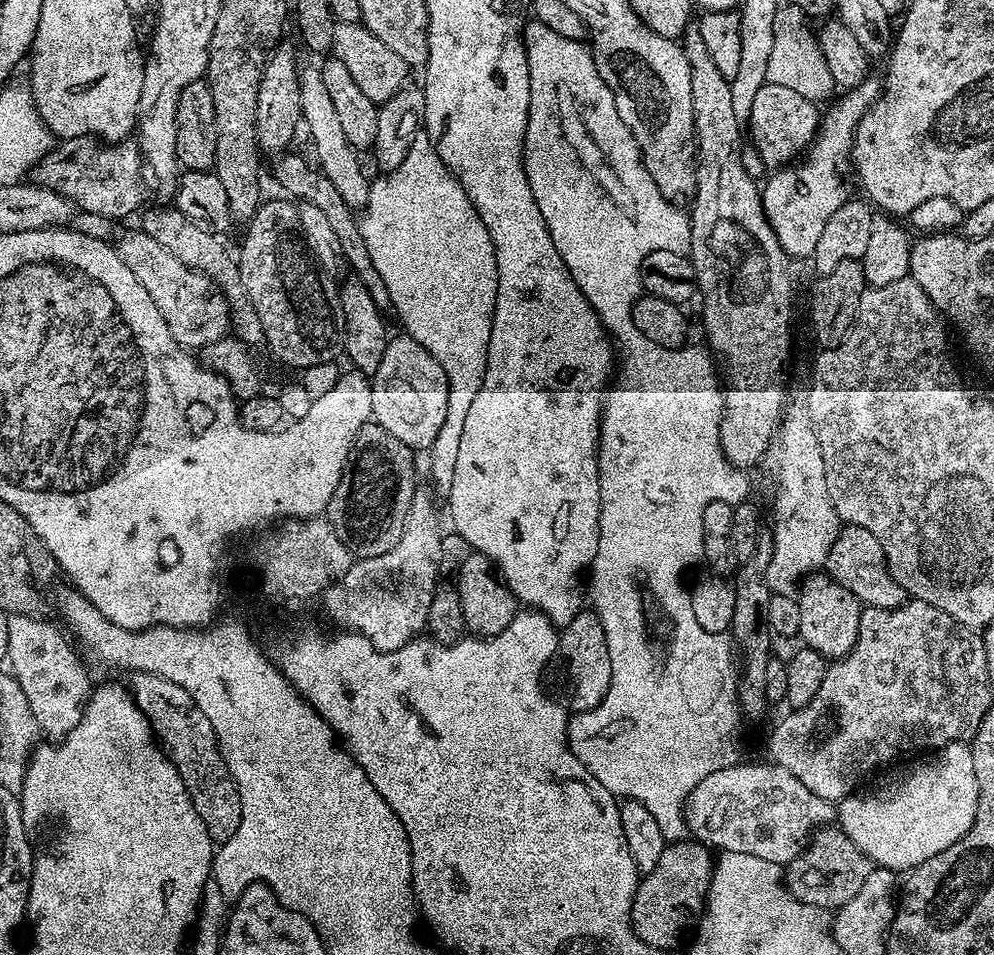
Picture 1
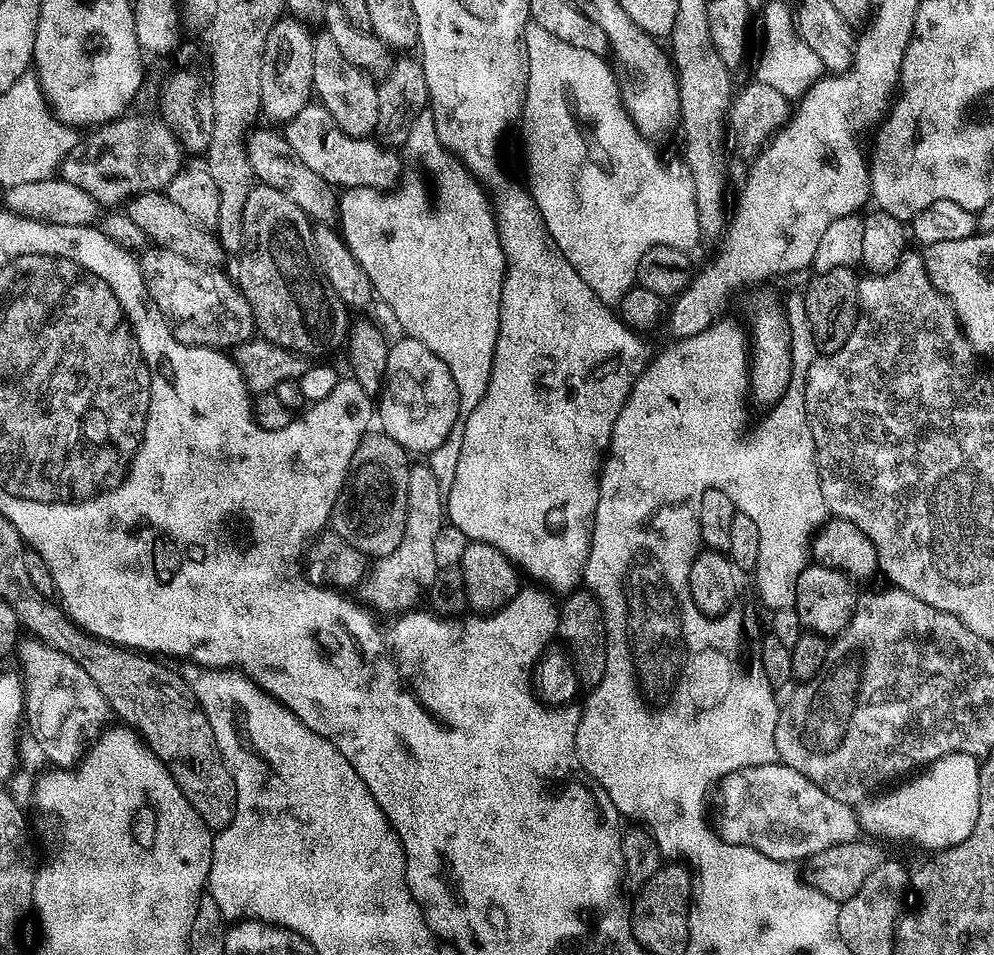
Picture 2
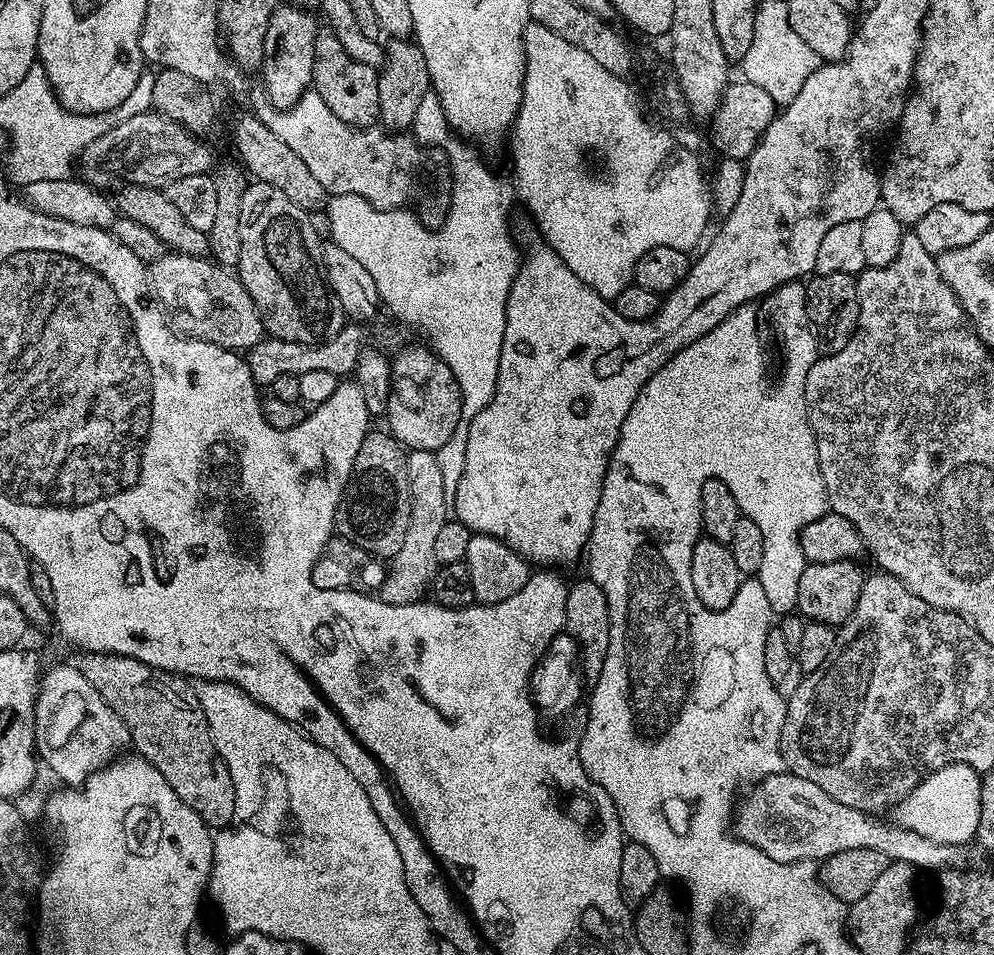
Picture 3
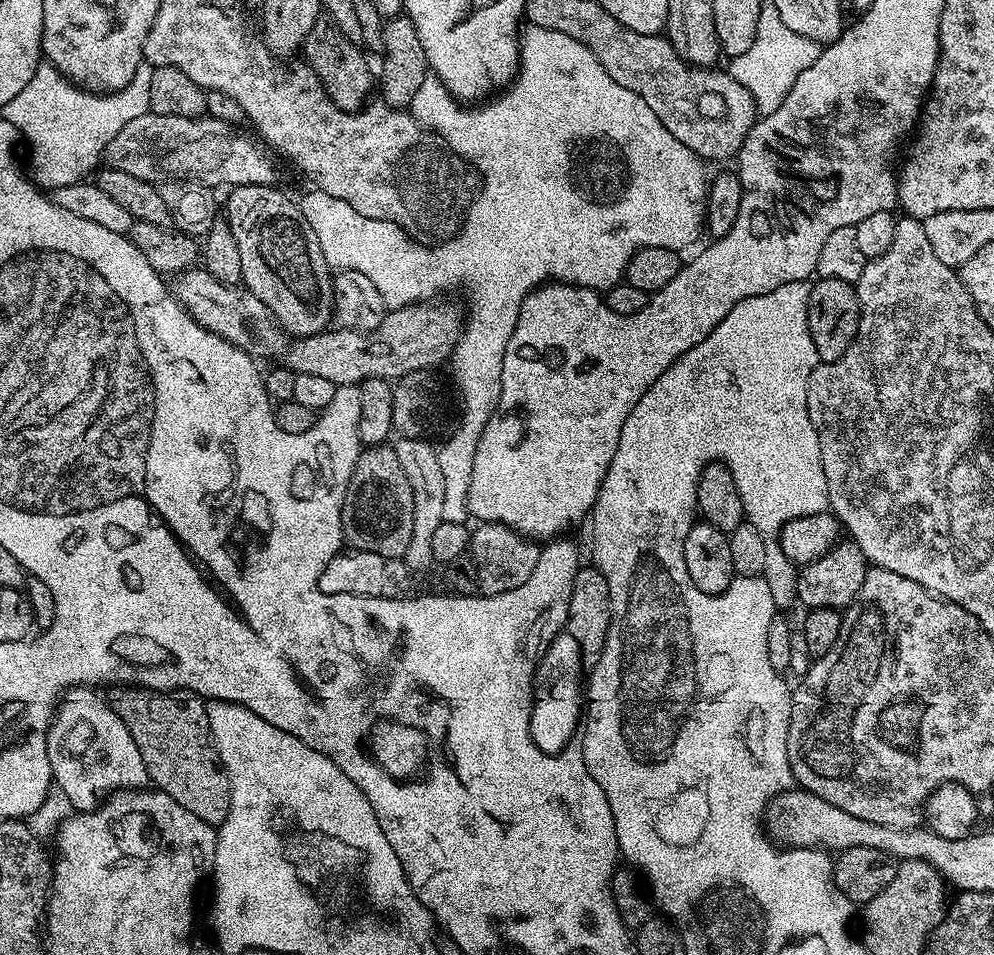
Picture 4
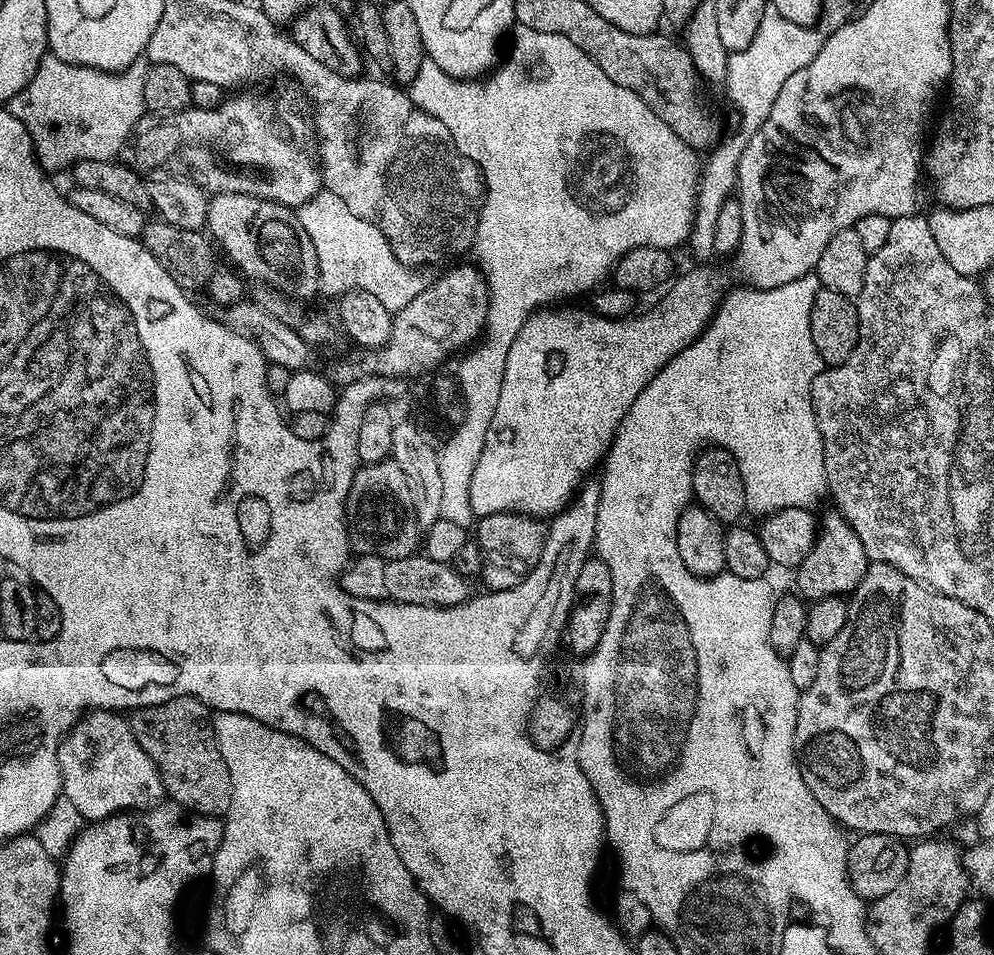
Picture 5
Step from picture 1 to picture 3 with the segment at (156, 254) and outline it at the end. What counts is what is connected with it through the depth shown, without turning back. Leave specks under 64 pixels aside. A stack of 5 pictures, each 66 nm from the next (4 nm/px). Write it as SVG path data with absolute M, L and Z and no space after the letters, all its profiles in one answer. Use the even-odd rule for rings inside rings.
M165 251L147 265L148 282L155 299L165 309L176 311L174 328L189 340L201 340L233 350L247 350L265 339L264 323L246 294L239 275L204 256L187 256L185 252Z

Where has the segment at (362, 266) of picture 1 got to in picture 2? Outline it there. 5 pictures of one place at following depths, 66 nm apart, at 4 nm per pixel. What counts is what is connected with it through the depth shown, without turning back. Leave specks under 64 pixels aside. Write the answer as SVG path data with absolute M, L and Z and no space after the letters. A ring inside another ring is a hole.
M253 129L248 138L248 157L257 181L285 194L290 202L294 202L313 221L333 223L339 215L340 196L337 189L306 165L306 162L295 153L294 148L279 131L269 129Z

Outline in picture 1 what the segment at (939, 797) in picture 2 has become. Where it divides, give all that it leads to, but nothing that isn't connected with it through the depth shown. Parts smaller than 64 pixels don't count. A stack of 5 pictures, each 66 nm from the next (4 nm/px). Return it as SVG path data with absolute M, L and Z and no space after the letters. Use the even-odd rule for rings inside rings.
M967 743L945 744L935 749L929 760L924 760L909 776L904 776L893 788L884 788L881 792L872 792L869 796L853 794L844 797L838 804L838 827L844 831L865 852L877 868L889 868L897 874L907 873L917 868L926 858L942 854L946 846L954 846L976 817L978 810L978 782L974 778L974 758Z

